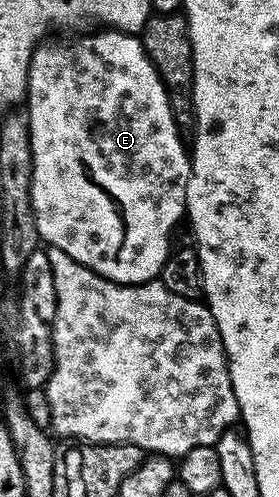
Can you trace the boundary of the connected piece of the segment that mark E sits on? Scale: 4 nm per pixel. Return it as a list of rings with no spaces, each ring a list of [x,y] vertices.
[[[99,28],[94,32],[72,38],[75,38],[72,42],[51,42],[52,40],[40,42],[29,64],[25,113],[29,120],[33,148],[31,203],[33,220],[37,220],[37,232],[50,249],[60,250],[73,256],[77,264],[85,264],[85,268],[97,272],[102,278],[108,278],[110,282],[118,282],[120,286],[139,286],[143,282],[156,281],[162,275],[167,258],[173,253],[171,229],[179,221],[181,223],[184,221],[187,212],[187,182],[191,179],[188,147],[183,147],[183,142],[179,139],[181,131],[175,124],[171,102],[167,98],[167,89],[163,87],[159,74],[147,58],[142,41],[136,35],[124,34],[121,30]]]

